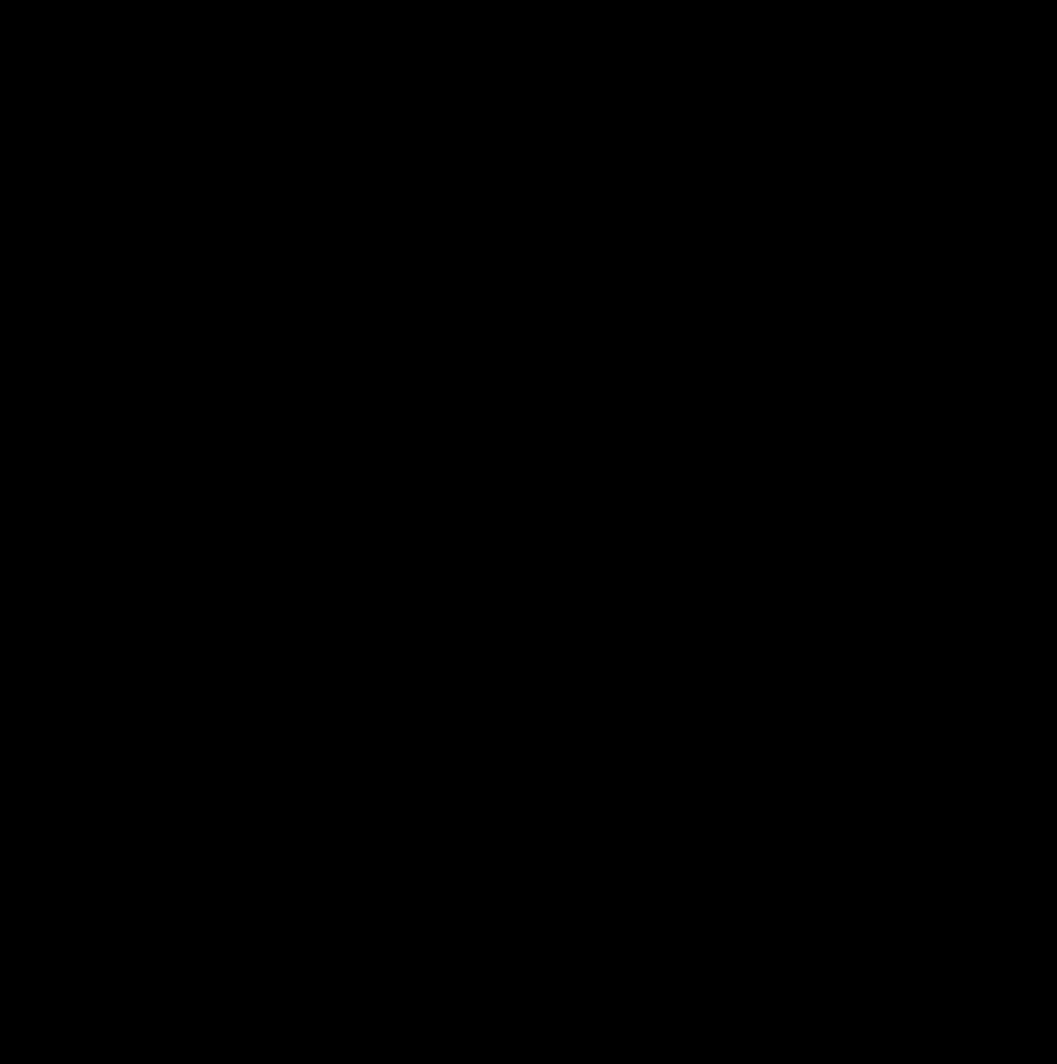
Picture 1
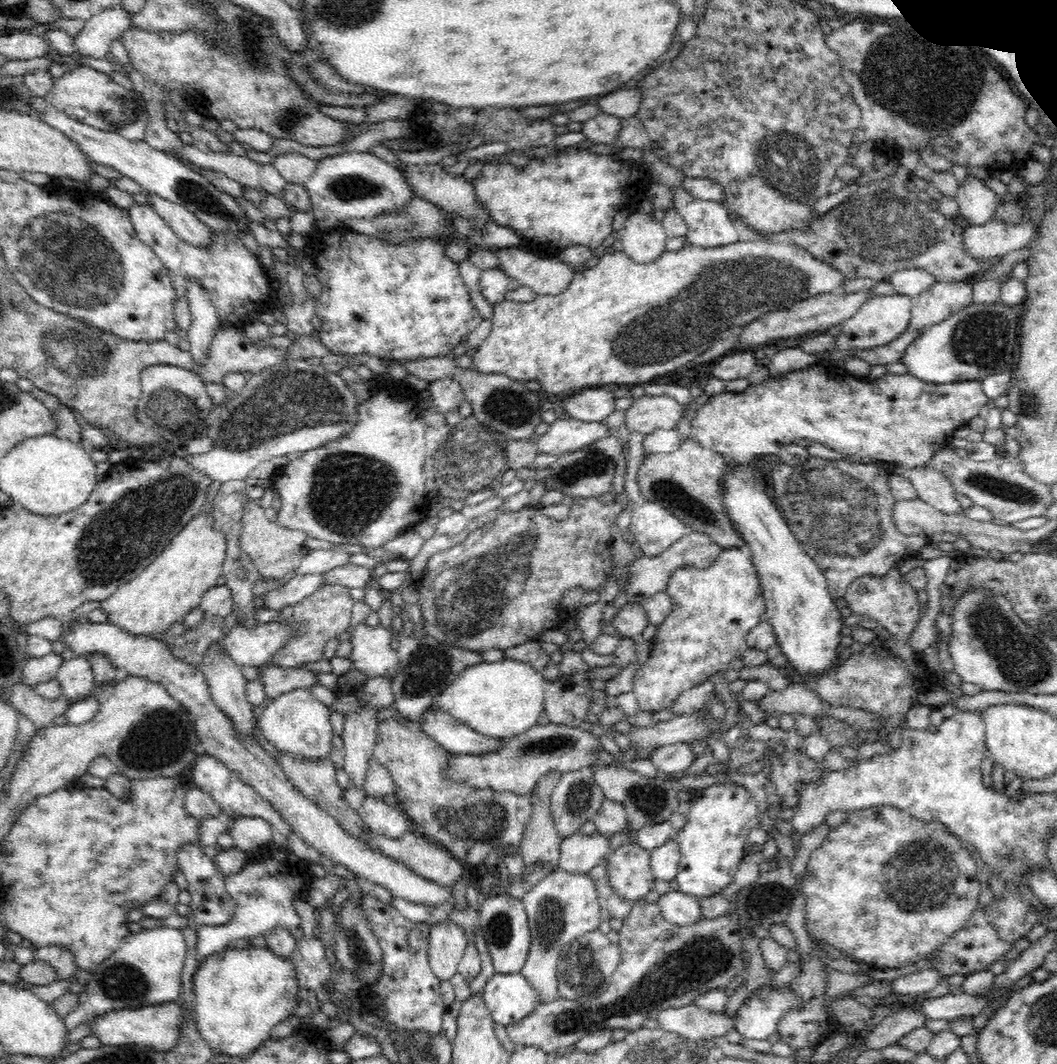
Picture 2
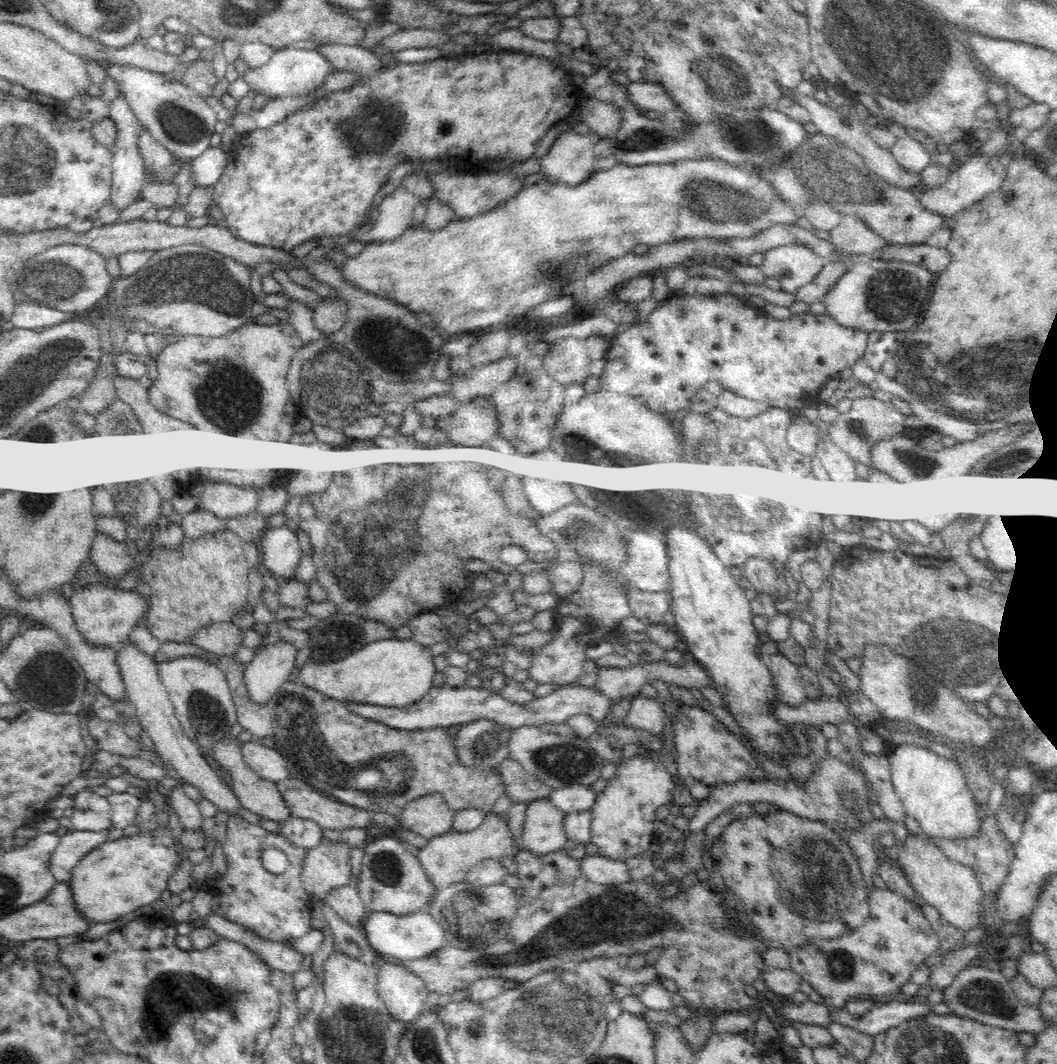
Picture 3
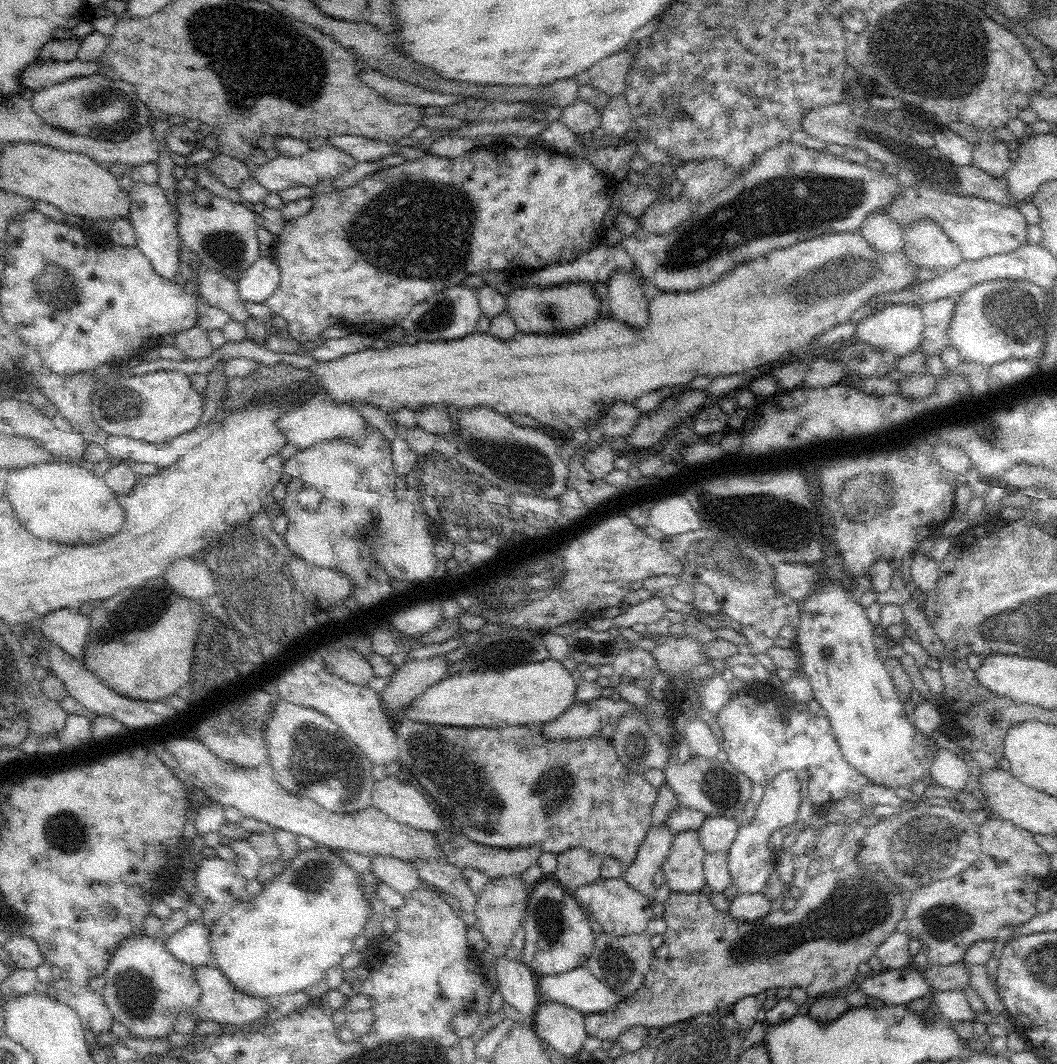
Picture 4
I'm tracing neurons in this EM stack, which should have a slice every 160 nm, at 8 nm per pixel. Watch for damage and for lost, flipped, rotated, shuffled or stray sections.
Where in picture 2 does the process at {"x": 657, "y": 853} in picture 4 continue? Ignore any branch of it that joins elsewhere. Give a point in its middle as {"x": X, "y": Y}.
{"x": 560, "y": 909}

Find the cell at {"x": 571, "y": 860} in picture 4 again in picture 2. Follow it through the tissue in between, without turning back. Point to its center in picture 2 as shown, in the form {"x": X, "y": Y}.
{"x": 540, "y": 841}

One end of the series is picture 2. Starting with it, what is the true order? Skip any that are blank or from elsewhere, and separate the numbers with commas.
2, 3, 4

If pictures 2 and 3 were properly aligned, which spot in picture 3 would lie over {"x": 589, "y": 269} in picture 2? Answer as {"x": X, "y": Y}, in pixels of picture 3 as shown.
{"x": 504, "y": 180}

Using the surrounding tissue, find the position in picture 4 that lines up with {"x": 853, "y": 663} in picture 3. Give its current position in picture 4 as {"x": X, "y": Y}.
{"x": 960, "y": 652}

